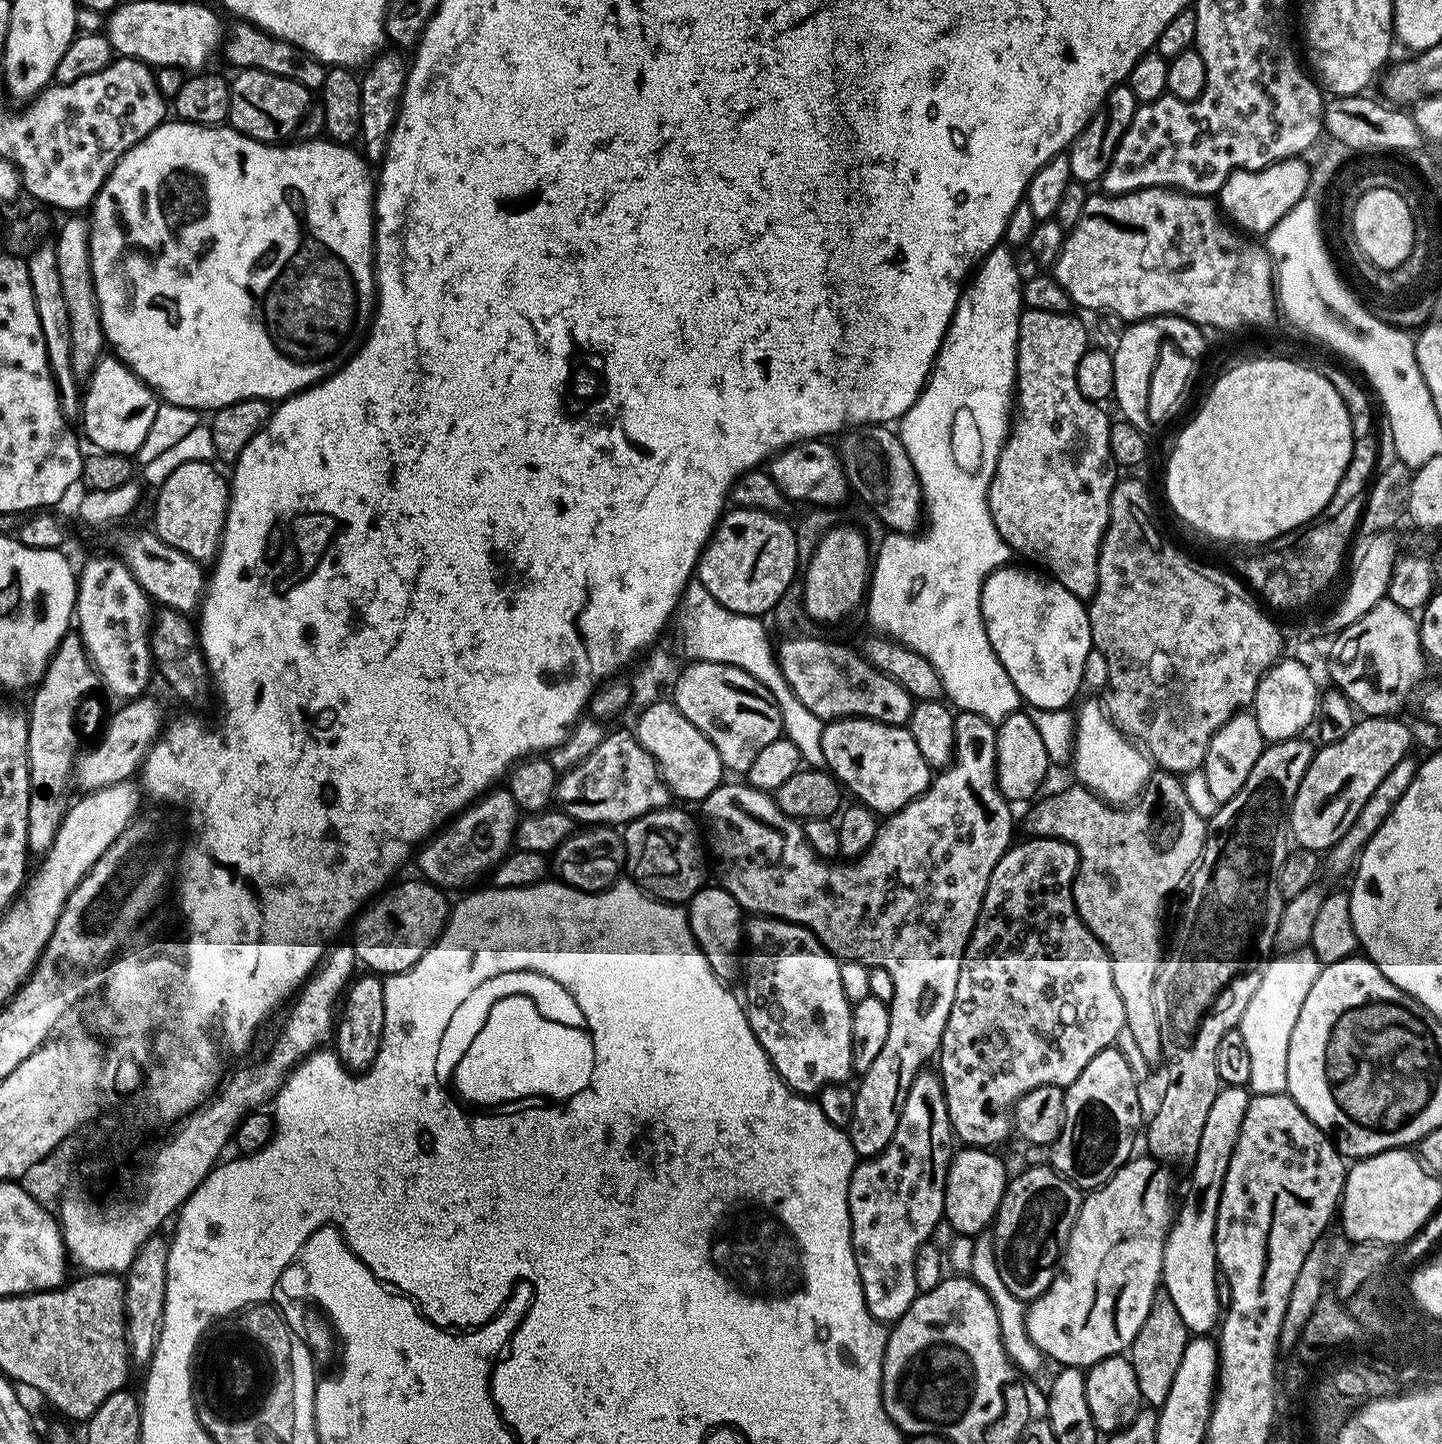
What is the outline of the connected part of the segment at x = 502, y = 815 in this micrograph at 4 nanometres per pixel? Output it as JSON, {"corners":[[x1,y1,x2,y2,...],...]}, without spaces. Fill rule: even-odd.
{"corners":[[500,786,497,787,495,790,489,790,485,792,484,795,480,797,480,799,475,800,474,803,468,805,468,807,465,808,464,811,461,812,459,816,449,820,446,825,447,830,441,830,435,833,435,835,425,840,423,844,419,845,418,855,415,857,415,860,417,859,416,864,418,867,420,867,419,875,423,877,423,879,427,880,429,884,434,884,436,885,436,887,443,888,445,890,453,890,452,888,464,888,460,890,471,889,473,885,475,885,472,883,474,883,475,880,479,878,479,876,487,877,489,873,491,873,492,869,495,868,496,865,499,864,500,861,503,860,504,857,507,856,509,852,513,851,514,841,516,839,516,826,518,821,521,819,521,816,522,813,520,809,516,807,514,798,511,796,511,794,508,793,507,787]]}

